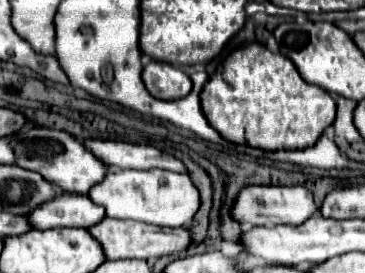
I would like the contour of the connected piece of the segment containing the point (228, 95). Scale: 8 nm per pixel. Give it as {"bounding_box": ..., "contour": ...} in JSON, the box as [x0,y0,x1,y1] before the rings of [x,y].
{"bounding_box":[200,42,336,150],"contour":[[[250,42],[242,48],[236,48],[232,50],[232,54],[224,58],[224,62],[218,66],[214,76],[210,76],[210,80],[204,84],[204,90],[200,94],[200,104],[210,126],[224,140],[234,144],[246,142],[248,146],[262,148],[262,150],[308,148],[322,136],[322,132],[334,122],[334,116],[336,116],[336,104],[322,88],[306,84],[286,56],[272,54],[260,42]]]}

